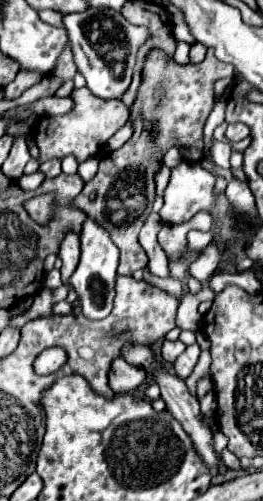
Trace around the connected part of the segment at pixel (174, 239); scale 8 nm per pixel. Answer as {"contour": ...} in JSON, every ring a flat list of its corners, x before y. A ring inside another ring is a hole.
{"contour":[[164,224,158,232,158,244,168,256,170,276,176,280,188,278,190,264,200,256,200,250,188,248,186,234,190,228,190,224]]}

